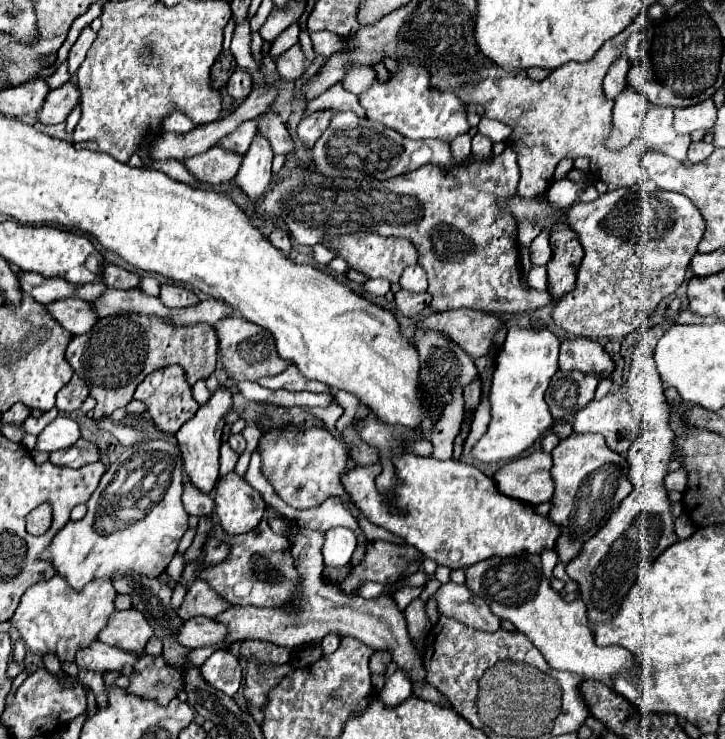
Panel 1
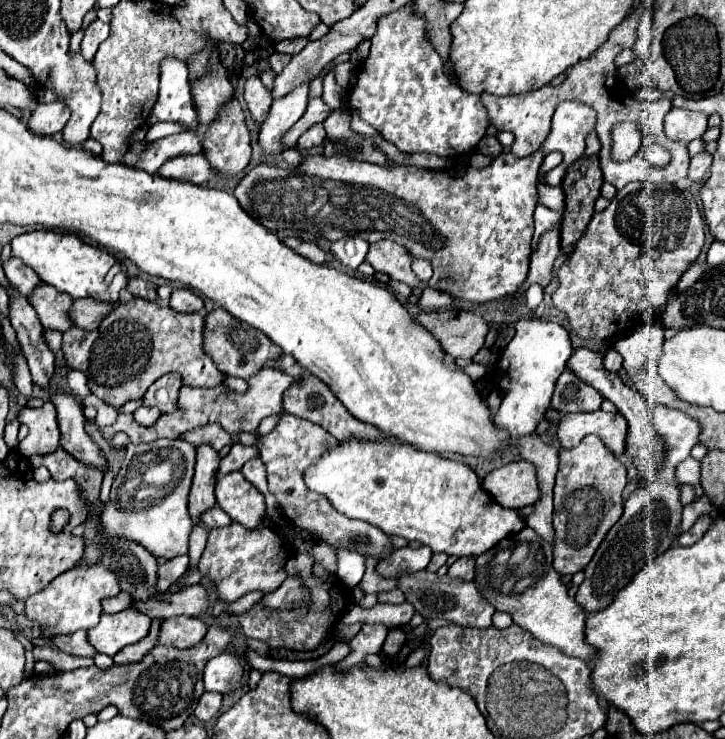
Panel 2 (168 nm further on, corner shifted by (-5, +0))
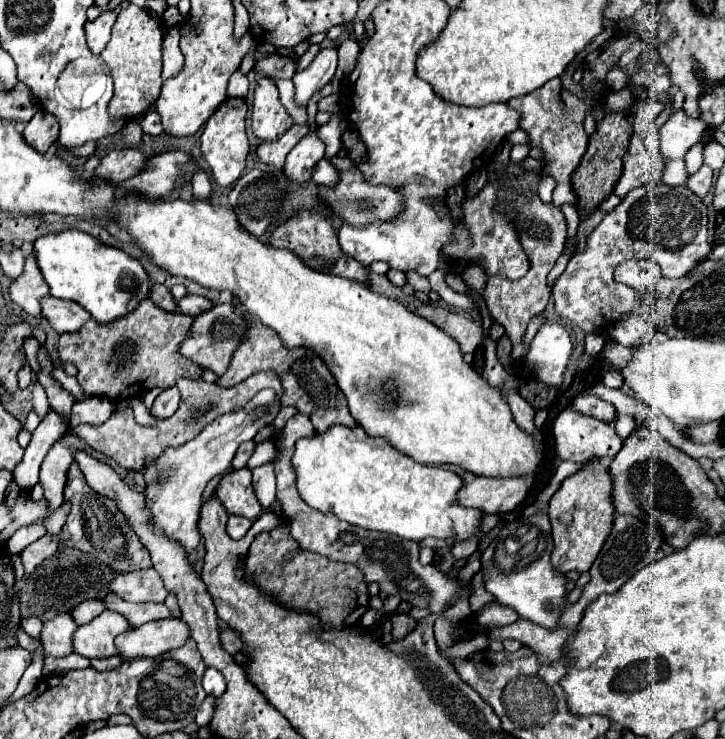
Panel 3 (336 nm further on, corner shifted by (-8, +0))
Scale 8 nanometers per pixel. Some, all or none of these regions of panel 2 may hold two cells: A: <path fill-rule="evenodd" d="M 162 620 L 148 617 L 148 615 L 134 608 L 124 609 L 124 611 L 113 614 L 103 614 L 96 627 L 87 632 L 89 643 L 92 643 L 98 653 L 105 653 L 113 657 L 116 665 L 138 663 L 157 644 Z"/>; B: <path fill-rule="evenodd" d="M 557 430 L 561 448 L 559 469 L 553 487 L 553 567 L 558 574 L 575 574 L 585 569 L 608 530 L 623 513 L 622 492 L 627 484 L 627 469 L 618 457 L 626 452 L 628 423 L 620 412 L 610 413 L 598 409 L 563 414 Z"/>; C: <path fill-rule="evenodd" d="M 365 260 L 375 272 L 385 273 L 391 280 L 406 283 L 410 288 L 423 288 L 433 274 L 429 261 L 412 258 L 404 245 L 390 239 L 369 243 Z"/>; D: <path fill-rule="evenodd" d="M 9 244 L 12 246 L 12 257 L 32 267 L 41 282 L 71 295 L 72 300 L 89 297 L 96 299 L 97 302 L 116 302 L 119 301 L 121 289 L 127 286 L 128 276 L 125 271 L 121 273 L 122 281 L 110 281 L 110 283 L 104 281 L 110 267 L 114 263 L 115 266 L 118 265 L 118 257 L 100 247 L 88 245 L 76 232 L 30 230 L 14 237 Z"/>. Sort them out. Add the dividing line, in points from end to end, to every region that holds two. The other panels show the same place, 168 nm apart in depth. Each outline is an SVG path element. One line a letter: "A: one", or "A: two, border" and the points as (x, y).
A: two, border (151, 618), (148, 633), (144, 638), (134, 644), (124, 646), (113, 658)
B: two, border (561, 448), (575, 446), (588, 434), (592, 433), (618, 456)
C: two, border (413, 258), (411, 271), (424, 284)
D: one

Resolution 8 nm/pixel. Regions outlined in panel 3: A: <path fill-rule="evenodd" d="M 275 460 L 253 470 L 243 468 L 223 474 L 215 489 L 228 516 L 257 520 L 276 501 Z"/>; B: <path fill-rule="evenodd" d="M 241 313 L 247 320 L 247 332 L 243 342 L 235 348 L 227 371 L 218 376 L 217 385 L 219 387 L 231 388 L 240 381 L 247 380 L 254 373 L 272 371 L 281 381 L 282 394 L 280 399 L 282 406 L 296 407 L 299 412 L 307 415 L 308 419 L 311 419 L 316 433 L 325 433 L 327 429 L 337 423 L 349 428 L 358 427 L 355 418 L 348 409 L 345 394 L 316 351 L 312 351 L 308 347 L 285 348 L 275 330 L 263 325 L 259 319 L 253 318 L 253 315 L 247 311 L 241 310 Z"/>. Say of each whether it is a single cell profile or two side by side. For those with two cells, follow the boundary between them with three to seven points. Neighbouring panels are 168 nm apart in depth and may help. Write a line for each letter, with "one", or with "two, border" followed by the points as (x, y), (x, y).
A: two, border (252, 470), (252, 489), (256, 499), (264, 509)
B: one

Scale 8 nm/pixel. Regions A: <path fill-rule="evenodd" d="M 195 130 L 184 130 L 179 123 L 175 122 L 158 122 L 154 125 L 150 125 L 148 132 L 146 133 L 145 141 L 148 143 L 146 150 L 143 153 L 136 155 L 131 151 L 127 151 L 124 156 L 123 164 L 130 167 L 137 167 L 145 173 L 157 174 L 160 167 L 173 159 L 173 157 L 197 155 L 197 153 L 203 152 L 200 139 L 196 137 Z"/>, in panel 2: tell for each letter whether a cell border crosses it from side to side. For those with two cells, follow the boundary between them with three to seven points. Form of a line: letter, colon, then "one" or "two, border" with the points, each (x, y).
A: two, border (185, 130), (166, 135), (147, 142)

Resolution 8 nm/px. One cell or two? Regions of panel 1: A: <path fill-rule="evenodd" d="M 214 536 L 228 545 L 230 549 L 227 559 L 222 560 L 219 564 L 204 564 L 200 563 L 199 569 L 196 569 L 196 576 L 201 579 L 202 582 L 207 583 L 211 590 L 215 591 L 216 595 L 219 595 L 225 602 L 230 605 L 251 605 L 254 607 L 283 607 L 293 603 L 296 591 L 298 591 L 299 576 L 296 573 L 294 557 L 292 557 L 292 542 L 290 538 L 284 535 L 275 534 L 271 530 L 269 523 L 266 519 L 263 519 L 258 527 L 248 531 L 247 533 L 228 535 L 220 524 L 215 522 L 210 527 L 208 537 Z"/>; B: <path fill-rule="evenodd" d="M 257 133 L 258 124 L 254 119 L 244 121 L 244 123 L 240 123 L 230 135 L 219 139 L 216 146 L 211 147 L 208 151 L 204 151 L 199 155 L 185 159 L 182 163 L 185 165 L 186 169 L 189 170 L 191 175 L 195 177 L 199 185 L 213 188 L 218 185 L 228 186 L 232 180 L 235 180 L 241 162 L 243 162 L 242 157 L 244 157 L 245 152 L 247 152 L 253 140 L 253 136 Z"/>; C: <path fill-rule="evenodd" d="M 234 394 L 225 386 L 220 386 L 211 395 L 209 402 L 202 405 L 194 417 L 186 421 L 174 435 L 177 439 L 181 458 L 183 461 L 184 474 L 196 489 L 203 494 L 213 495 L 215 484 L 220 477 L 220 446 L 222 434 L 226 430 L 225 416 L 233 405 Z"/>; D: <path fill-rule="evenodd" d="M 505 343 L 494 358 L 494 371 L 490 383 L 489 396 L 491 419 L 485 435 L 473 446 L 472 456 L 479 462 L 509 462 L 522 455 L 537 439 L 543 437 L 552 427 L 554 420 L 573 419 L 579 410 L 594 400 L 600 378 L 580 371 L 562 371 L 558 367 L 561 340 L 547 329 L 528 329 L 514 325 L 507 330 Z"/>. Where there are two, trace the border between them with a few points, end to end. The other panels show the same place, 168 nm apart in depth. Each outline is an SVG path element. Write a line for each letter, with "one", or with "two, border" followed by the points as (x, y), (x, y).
A: one
B: two, border (216, 146), (218, 145), (226, 150), (233, 150), (243, 155)
C: one
D: two, border (558, 369), (550, 378), (543, 397), (548, 411), (554, 419)

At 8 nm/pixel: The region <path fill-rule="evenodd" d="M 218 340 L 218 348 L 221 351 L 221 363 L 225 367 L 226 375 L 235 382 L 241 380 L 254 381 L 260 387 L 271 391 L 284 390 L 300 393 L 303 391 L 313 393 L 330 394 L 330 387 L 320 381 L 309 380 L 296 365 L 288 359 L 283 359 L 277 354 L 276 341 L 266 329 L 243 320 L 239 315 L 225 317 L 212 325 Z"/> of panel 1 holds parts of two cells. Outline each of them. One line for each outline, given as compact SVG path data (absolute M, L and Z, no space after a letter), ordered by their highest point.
M239 315L225 317L212 325L221 351L221 363L225 367L226 375L235 382L249 380L256 382L260 377L279 375L283 373L292 362L283 359L277 354L276 341L266 329L243 320Z
M289 365L283 373L279 375L265 376L257 379L256 382L260 387L267 388L271 391L284 390L287 392L300 393L303 391L313 393L330 394L330 387L320 381L309 380L296 365Z

